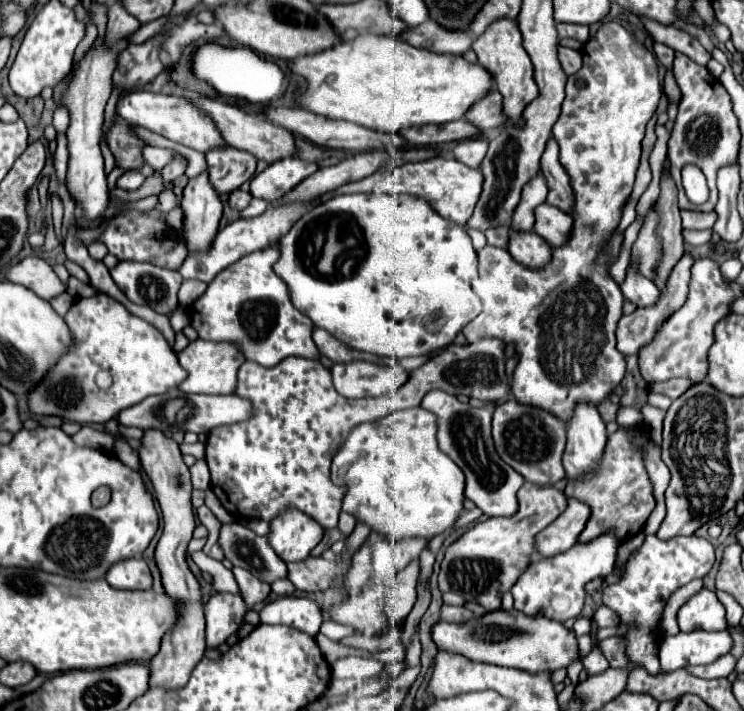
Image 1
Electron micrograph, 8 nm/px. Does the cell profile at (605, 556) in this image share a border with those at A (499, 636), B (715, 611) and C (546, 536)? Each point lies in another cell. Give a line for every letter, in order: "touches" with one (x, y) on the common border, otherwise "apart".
A: touches (538, 615)
B: apart
C: touches (559, 553)

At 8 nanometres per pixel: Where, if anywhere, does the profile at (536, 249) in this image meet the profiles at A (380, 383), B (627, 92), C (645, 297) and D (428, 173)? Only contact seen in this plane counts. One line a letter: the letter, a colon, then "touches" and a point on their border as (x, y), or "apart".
A: apart
B: touches (526, 266)
C: apart
D: apart

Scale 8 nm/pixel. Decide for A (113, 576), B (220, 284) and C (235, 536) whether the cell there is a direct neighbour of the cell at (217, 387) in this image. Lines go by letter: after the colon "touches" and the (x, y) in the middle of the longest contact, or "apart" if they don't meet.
A: apart
B: touches (226, 341)
C: apart

